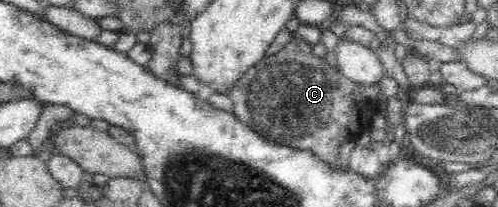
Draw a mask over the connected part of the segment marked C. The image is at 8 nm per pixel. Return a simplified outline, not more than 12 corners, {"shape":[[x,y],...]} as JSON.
{"shape":[[298,33],[234,82],[232,113],[336,166],[379,83],[347,80]]}

